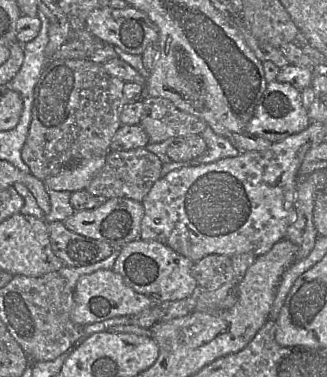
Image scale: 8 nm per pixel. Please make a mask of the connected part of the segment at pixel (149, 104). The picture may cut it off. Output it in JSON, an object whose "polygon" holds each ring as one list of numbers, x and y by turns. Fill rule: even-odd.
{"polygon":[[162,97,143,99,144,111,139,125,149,137,149,143,159,143,170,137,199,134,207,123,195,115,178,109]]}

